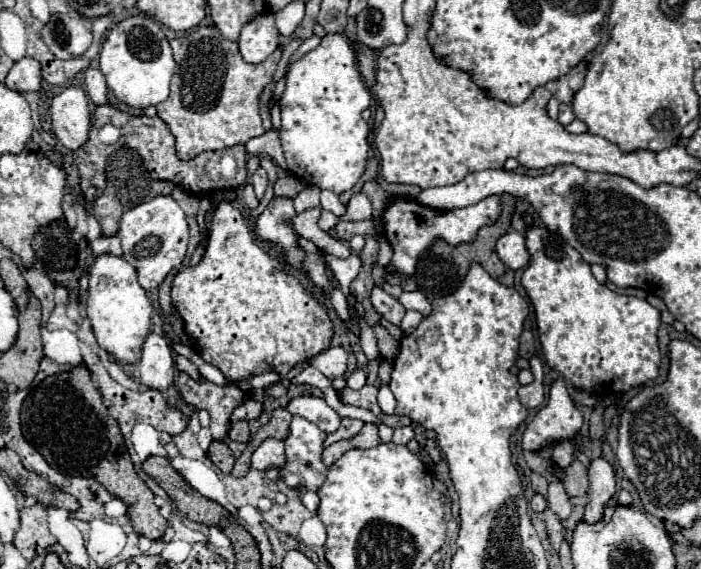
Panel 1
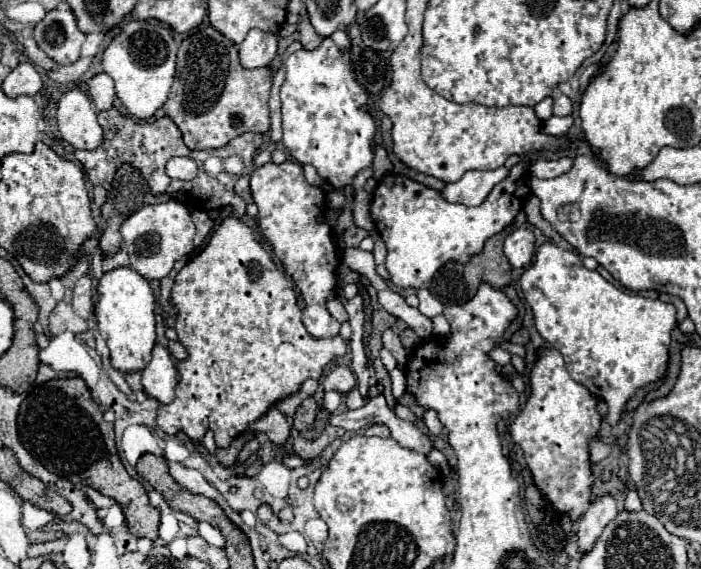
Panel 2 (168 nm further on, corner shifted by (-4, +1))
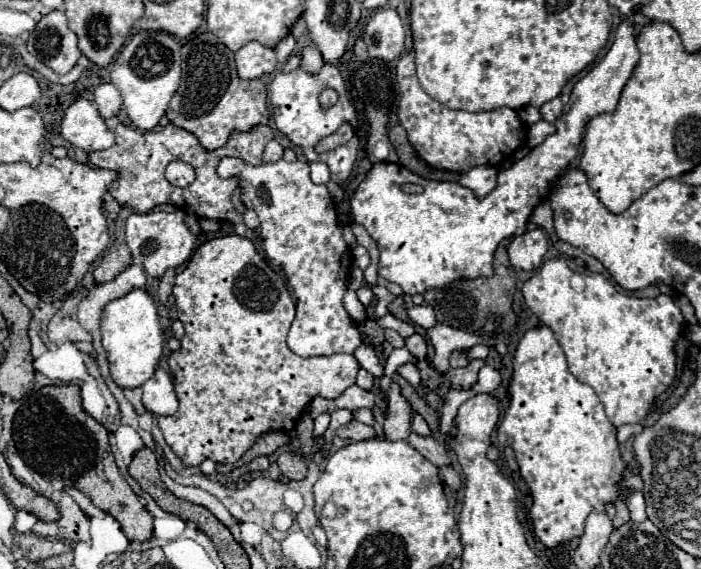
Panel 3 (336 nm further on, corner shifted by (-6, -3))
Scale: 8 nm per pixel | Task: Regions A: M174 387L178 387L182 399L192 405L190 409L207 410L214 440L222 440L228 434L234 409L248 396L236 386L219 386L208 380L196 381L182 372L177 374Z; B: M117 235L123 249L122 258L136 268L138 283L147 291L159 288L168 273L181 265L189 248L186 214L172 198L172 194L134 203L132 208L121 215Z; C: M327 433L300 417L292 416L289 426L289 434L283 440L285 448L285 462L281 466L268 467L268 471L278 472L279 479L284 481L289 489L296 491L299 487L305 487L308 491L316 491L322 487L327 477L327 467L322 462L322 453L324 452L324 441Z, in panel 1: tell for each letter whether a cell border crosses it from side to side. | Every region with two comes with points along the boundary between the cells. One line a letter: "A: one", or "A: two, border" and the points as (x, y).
A: one
B: one
C: one

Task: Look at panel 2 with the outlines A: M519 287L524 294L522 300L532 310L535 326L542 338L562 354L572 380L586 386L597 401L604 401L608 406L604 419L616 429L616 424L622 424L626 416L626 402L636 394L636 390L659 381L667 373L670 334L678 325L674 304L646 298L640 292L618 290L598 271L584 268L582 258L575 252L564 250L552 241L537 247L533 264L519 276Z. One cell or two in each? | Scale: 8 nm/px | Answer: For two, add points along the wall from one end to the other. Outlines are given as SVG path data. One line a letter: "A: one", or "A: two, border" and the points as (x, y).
A: one

